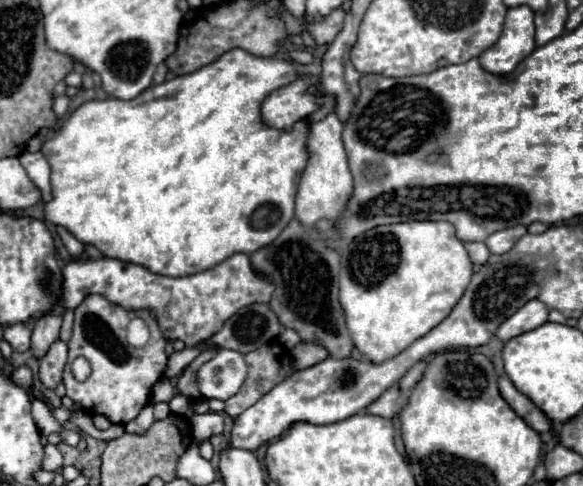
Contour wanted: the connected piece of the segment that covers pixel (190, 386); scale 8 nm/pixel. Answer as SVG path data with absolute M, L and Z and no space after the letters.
M214 351L202 353L200 357L196 357L196 359L184 369L184 373L178 377L178 393L180 393L180 395L184 395L184 397L188 397L188 399L200 399L200 391L198 391L198 387L196 387L196 371L198 371L198 367L200 367L204 361L212 359L212 355L214 355Z

